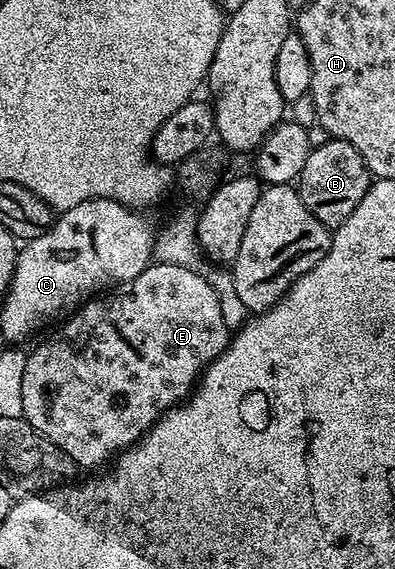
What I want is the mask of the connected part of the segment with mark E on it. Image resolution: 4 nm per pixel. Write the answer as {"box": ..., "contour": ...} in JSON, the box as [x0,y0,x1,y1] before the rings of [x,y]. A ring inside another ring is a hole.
{"box":[22,261,230,468],"contour":[[[153,261],[148,264],[145,271],[138,273],[138,277],[134,277],[134,281],[121,283],[115,289],[87,300],[75,314],[65,318],[55,328],[57,331],[49,339],[42,340],[33,351],[27,352],[26,369],[22,369],[22,418],[38,433],[49,438],[54,445],[58,445],[63,453],[68,454],[77,468],[100,467],[104,462],[107,464],[124,448],[136,443],[159,421],[164,412],[183,403],[192,394],[192,389],[196,386],[202,372],[228,347],[230,328],[226,325],[226,317],[222,317],[222,305],[218,305],[218,295],[214,293],[207,274],[199,275],[200,273],[199,270],[190,267]]]}

